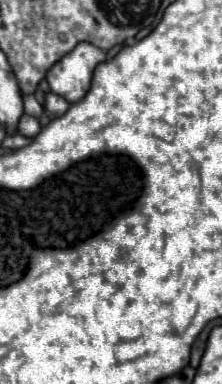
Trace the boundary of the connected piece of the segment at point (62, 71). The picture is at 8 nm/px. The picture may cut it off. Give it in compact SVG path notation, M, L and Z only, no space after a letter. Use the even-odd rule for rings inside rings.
M80 42L70 54L66 54L56 66L52 66L46 74L50 90L70 104L84 98L88 92L94 68L106 60L106 54L92 46L90 42Z

